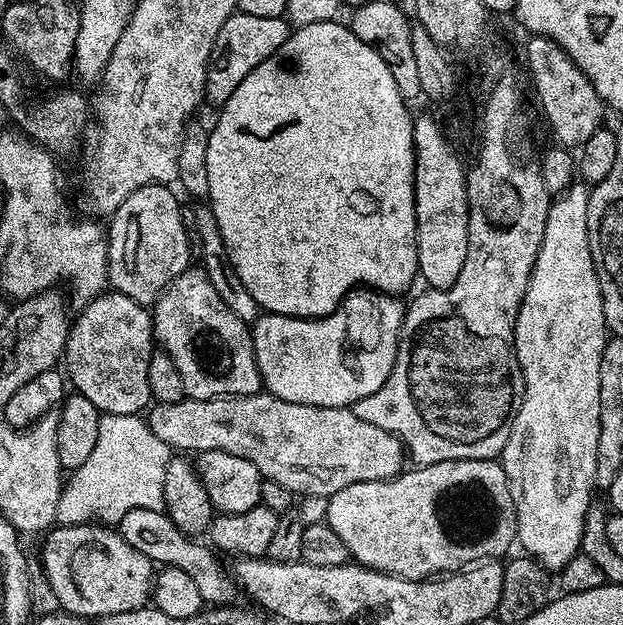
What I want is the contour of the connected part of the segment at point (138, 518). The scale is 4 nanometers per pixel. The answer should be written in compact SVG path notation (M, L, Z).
M136 508L125 514L117 522L116 530L121 536L144 556L150 558L152 563L163 567L179 566L188 576L192 576L196 588L200 588L200 596L206 604L230 604L235 601L234 590L236 583L226 570L217 562L215 551L209 545L201 546L200 541L187 536L178 530L169 515L162 510L150 508Z

